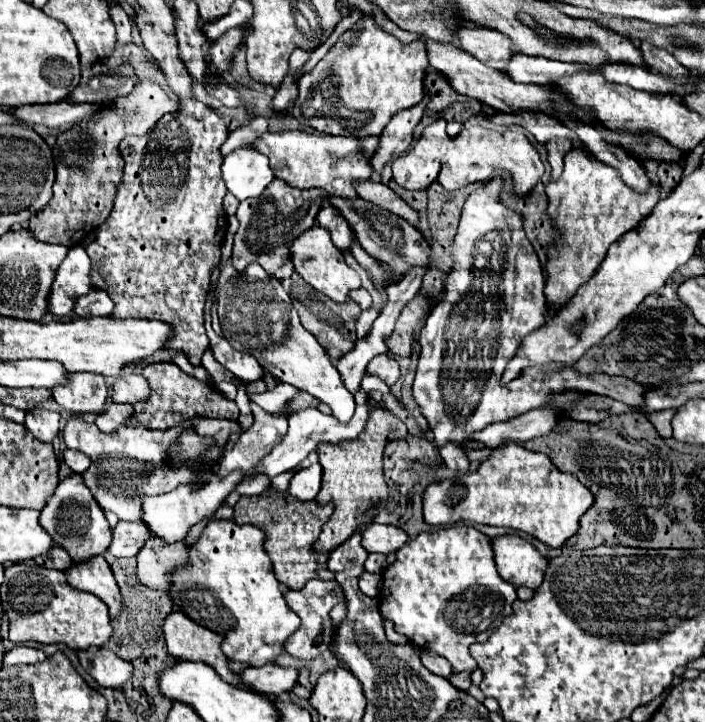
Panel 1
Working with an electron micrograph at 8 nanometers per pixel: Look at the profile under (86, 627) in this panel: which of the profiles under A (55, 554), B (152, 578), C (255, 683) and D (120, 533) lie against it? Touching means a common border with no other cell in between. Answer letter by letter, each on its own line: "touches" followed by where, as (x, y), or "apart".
A: touches (59, 570)
B: apart
C: apart
D: apart

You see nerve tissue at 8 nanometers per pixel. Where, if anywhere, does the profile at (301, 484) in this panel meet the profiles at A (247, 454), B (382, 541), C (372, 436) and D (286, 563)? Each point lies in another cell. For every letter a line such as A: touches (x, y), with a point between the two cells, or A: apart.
A: apart
B: apart
C: touches (321, 479)
D: touches (298, 498)

